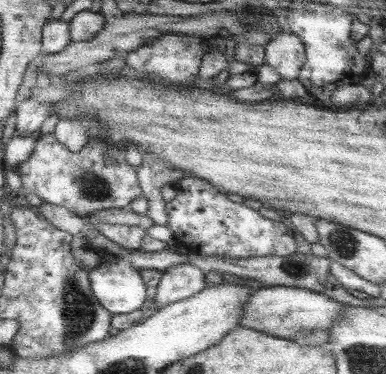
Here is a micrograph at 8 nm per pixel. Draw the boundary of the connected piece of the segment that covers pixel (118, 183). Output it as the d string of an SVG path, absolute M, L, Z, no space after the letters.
M55 132L44 134L36 142L30 159L19 165L19 198L35 193L43 202L67 207L83 217L101 209L129 206L143 195L137 168L126 161L123 149L107 153L110 149L106 143L108 141L94 136L80 151L73 152L56 137Z

